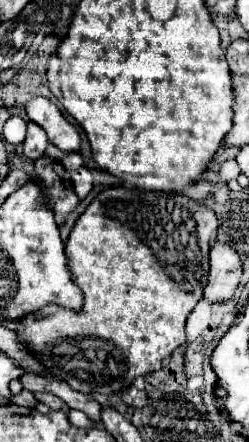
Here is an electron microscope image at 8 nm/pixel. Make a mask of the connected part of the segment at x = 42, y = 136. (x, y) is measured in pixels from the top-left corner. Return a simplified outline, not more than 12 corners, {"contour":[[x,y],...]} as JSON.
{"contour":[[27,124],[25,156],[37,160],[47,148],[47,134],[39,124]]}

